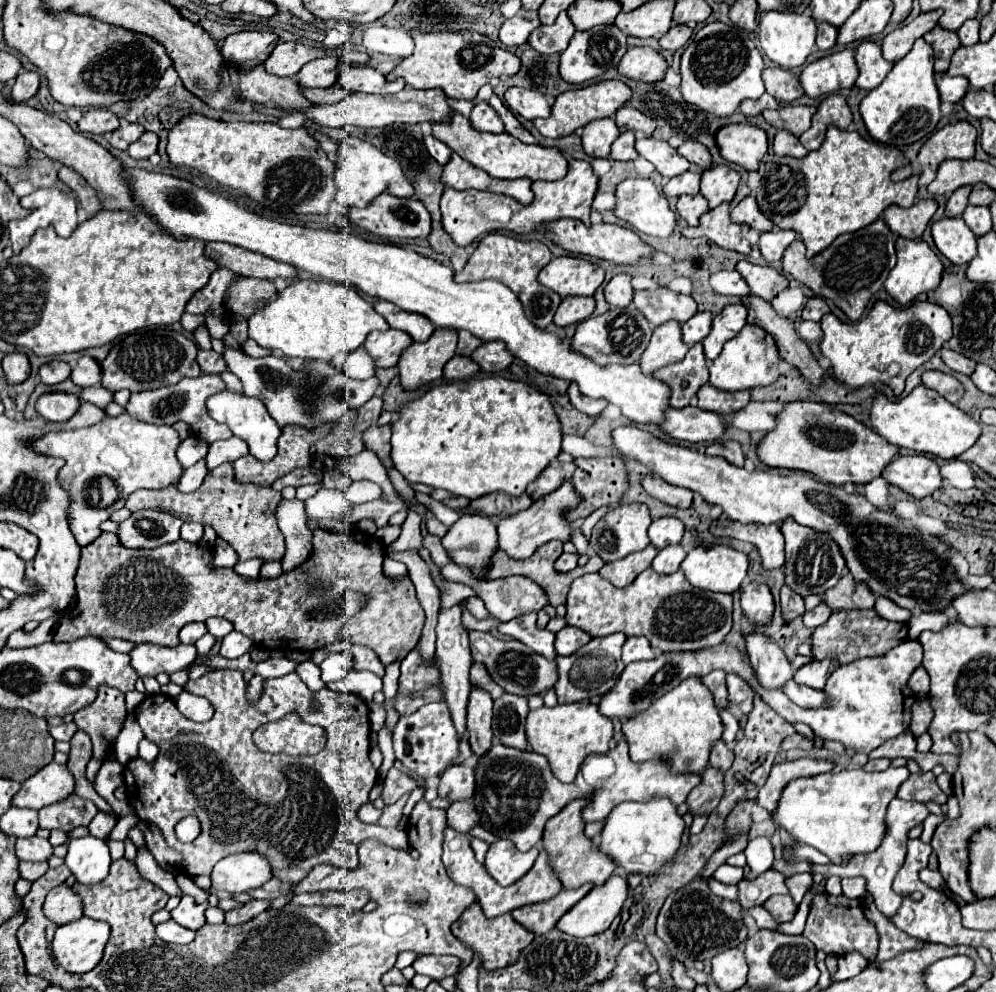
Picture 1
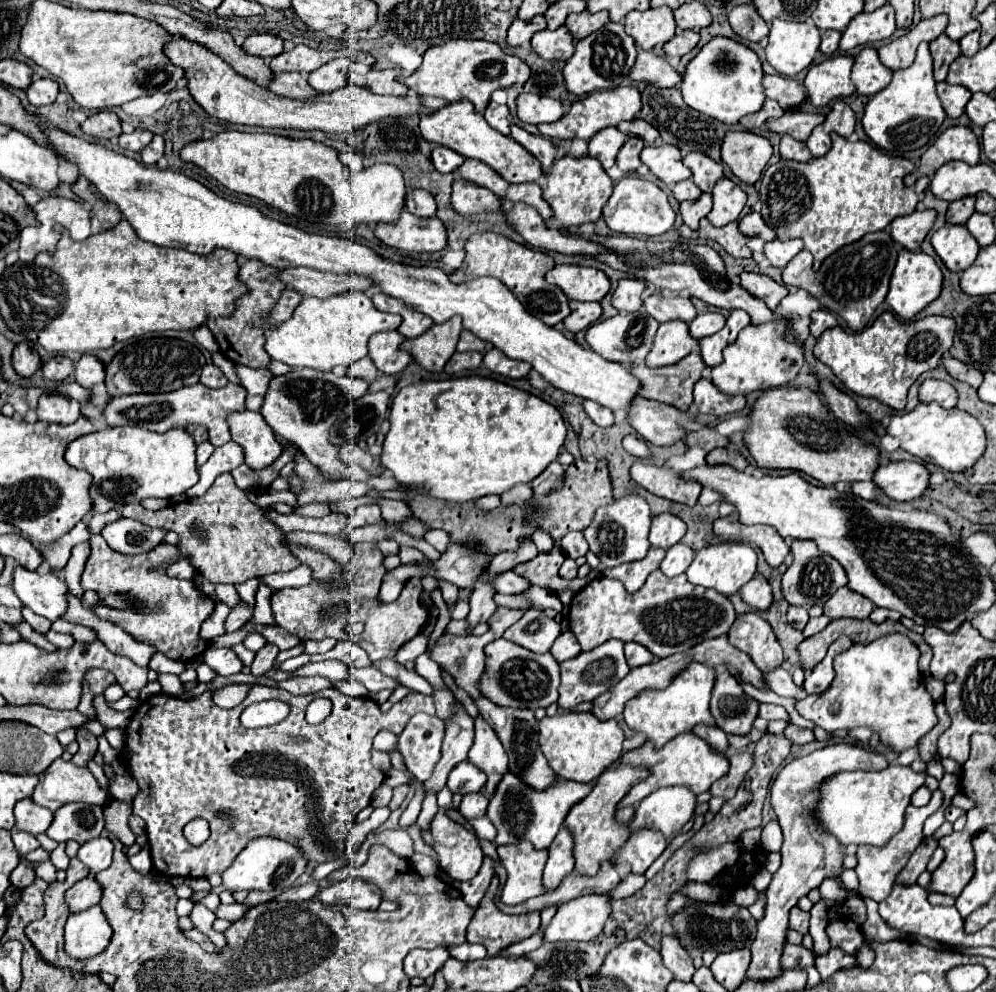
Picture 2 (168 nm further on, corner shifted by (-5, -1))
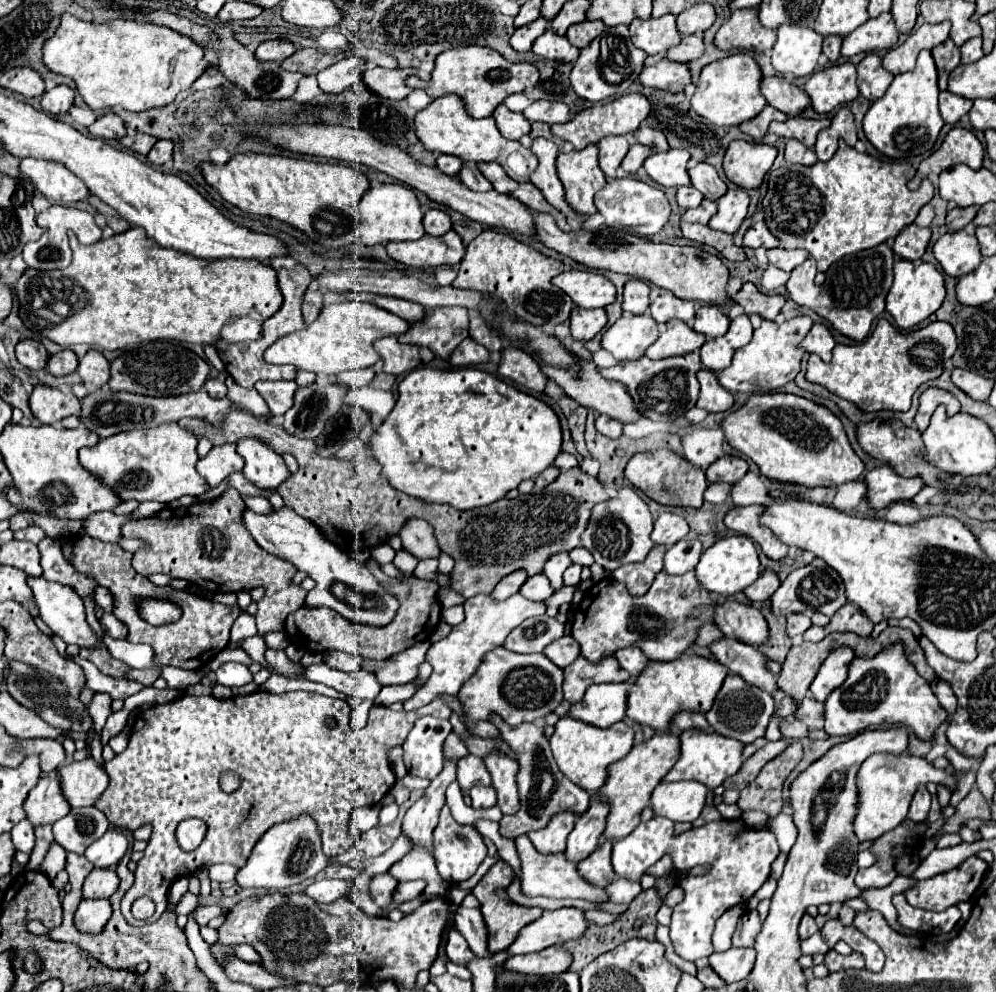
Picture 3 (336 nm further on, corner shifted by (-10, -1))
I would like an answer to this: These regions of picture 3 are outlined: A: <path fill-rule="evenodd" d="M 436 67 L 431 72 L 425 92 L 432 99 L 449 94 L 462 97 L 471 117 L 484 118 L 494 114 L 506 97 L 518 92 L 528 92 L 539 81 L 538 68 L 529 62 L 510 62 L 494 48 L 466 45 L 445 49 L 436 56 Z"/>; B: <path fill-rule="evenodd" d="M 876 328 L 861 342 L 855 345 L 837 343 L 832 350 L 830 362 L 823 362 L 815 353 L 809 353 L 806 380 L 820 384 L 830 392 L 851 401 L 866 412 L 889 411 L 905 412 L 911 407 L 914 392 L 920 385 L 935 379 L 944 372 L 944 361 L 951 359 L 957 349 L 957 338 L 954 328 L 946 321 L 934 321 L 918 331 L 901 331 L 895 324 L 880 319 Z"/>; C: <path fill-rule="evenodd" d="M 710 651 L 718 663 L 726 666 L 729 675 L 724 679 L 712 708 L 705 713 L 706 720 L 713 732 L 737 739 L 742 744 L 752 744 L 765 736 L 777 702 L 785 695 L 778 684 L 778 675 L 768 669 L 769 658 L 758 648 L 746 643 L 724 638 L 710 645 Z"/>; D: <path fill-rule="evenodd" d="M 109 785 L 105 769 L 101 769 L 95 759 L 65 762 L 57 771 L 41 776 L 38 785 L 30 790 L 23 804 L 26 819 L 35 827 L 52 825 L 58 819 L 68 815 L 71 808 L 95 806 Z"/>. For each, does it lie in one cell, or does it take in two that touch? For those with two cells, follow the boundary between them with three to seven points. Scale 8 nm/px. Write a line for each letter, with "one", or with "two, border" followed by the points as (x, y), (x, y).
A: one
B: one
C: two, border (729, 673), (739, 674), (751, 685), (768, 693), (776, 702)
D: two, border (57, 771), (61, 795), (70, 808)

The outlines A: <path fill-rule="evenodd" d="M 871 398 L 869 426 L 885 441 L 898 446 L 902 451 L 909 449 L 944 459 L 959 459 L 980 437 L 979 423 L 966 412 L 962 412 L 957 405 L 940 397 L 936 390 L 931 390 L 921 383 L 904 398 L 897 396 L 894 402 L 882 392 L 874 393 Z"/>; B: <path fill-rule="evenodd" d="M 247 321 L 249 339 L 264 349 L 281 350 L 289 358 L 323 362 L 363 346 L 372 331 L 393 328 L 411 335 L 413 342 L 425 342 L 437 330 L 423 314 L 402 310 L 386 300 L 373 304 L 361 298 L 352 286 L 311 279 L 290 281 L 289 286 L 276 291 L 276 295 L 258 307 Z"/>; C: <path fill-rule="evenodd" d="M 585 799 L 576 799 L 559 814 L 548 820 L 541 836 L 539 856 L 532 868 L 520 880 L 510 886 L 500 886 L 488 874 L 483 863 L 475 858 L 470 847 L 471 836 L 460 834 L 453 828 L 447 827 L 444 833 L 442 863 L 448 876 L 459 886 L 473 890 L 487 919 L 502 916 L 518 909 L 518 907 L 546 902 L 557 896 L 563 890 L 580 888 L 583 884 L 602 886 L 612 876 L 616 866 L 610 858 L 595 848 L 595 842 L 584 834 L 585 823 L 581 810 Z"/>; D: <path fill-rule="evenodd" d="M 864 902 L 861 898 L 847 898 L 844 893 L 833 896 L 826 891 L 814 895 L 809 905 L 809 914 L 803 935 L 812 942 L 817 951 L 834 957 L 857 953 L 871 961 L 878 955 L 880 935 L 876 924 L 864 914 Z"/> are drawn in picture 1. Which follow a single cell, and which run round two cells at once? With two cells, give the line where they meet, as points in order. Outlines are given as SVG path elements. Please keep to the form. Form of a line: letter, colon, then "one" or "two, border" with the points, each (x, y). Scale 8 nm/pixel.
A: one
B: two, border (374, 304), (374, 309), (389, 327)
C: two, border (540, 850), (546, 854), (547, 863), (563, 888)
D: one

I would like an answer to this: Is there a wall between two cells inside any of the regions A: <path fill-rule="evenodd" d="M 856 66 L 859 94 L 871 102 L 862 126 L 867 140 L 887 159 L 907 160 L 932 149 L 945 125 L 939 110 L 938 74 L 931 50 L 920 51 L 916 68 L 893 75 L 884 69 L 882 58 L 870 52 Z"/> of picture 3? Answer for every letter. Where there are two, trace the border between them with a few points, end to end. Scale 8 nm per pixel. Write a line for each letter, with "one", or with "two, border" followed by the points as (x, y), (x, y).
A: two, border (895, 76), (883, 94), (871, 102)

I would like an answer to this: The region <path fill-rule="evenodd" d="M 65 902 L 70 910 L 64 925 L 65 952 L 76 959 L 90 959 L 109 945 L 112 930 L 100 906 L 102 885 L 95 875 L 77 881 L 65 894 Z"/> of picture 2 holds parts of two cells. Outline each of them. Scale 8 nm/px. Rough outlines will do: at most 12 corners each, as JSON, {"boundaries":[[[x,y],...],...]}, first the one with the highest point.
{"boundaries":[[[95,875],[77,881],[64,896],[70,913],[100,904]],[[100,904],[70,913],[65,952],[90,959],[112,930]]]}

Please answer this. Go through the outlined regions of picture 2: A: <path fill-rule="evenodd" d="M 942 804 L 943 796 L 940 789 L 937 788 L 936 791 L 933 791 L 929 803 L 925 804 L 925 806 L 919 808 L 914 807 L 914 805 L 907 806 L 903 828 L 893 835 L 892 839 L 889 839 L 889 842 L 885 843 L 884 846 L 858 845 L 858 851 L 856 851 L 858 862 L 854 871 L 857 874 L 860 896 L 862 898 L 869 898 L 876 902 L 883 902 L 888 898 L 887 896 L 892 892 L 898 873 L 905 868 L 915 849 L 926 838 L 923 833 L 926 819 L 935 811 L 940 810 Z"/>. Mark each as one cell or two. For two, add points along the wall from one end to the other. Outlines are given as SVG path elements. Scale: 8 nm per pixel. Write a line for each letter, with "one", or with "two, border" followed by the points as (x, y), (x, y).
A: one

